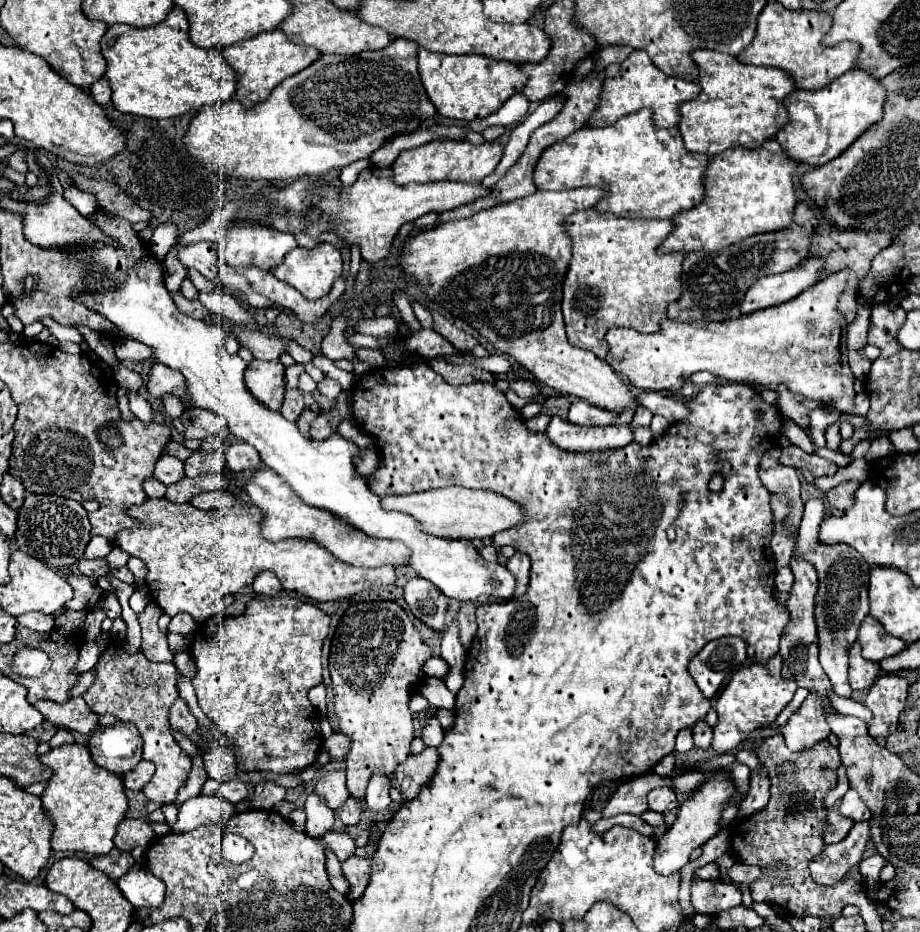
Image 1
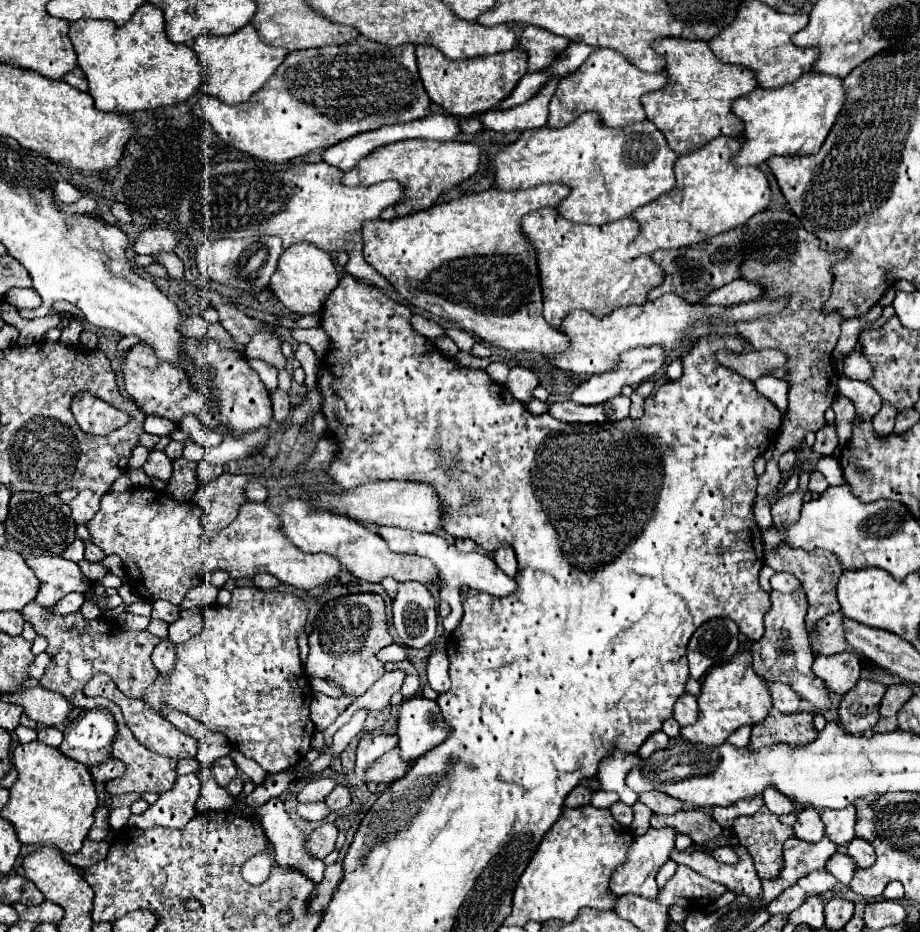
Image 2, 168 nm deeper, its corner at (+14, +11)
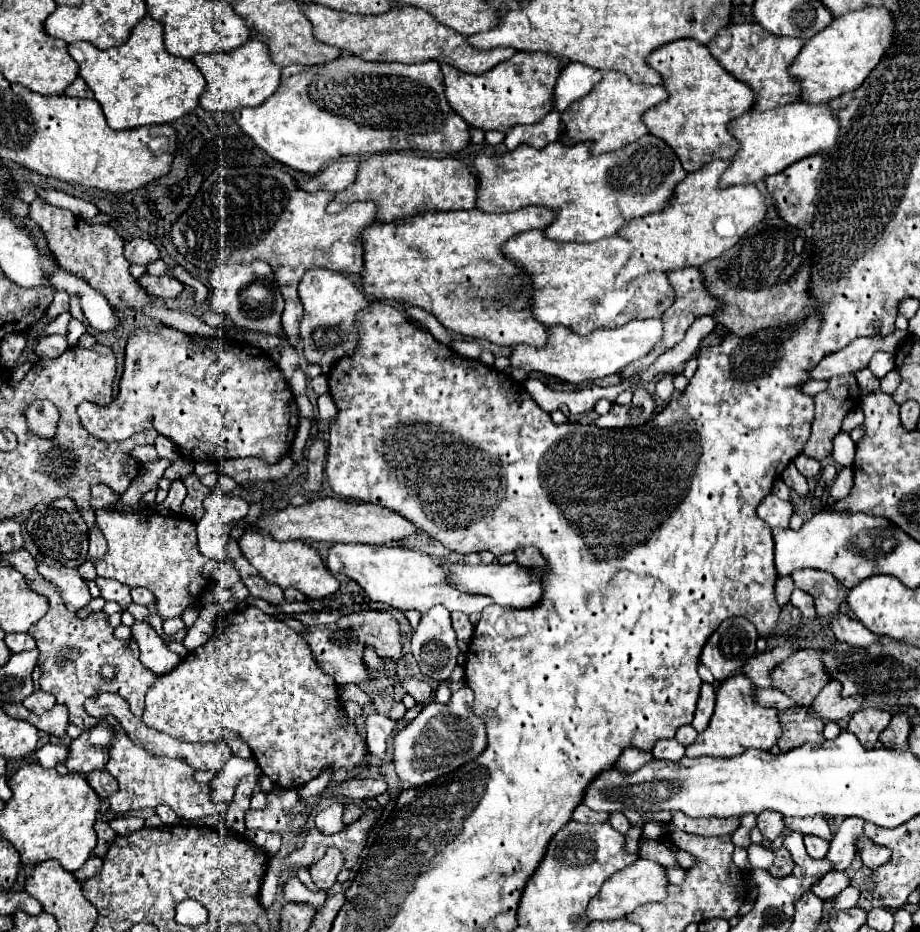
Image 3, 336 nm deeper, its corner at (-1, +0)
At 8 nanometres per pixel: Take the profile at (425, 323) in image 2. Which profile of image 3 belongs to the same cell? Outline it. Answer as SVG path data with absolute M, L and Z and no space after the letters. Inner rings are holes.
M451 340L451 348L467 358L479 358L481 344L477 340Z

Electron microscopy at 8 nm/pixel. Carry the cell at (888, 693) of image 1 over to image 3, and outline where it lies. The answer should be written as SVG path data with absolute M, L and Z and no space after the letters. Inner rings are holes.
M861 708L855 712L847 724L847 732L855 734L865 748L873 748L877 744L879 734L889 726L891 714L887 710L877 708Z

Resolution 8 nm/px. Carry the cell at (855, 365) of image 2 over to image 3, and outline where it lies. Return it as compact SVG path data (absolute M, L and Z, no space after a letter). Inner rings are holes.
M891 370L889 374L885 374L881 380L879 380L879 390L883 394L893 394L893 390L899 386L899 374L895 370Z

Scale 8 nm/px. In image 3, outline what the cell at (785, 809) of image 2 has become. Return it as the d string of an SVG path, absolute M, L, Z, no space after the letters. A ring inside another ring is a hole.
M785 818L785 826L789 830L797 830L801 834L817 834L825 840L831 840L831 828L825 818L803 818L803 820Z

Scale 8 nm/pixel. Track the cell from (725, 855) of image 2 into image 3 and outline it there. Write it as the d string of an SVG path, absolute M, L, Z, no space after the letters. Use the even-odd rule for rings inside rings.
M751 844L749 846L749 862L751 862L751 868L763 868L763 870L767 870L773 864L773 860L775 860L775 856L773 856L771 850L765 850L759 844Z

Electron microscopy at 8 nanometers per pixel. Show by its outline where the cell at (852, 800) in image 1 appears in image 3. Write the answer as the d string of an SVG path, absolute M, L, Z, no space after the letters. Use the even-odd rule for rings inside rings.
M845 818L839 830L831 838L831 848L827 858L835 864L835 870L847 870L857 854L857 840L863 834L861 818Z

